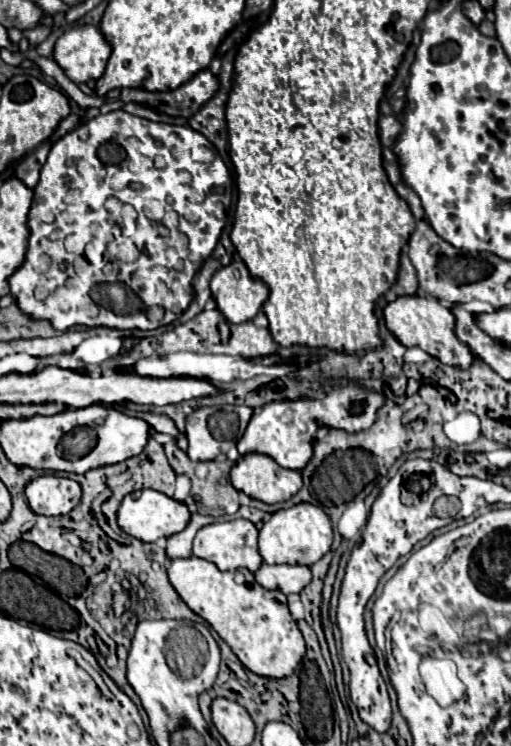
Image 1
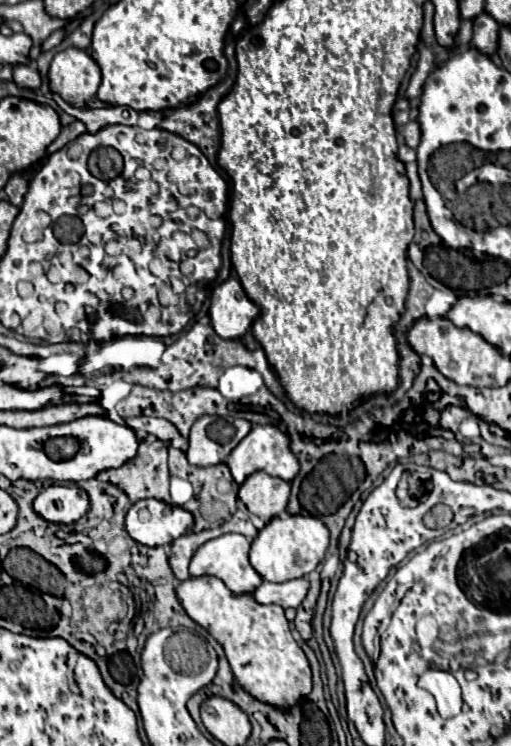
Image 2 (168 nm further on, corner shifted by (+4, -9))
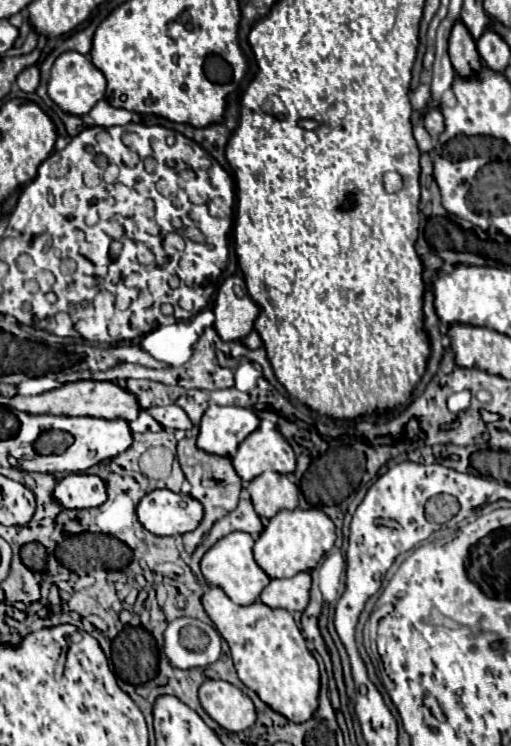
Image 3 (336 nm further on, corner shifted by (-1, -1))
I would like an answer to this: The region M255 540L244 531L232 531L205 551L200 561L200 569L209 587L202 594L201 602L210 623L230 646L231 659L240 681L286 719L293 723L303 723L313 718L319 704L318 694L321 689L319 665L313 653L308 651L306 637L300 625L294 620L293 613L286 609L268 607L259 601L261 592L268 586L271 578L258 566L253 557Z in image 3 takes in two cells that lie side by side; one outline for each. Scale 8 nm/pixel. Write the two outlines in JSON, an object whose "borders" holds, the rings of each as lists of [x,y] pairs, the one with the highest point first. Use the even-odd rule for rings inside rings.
{"borders":[[[[232,531],[218,539],[200,561],[200,569],[208,586],[217,586],[239,605],[249,605],[259,600],[261,592],[268,586],[271,578],[258,566],[253,557],[253,545],[255,538],[244,531]]],[[[209,586],[202,594],[201,602],[210,623],[230,646],[231,659],[240,681],[248,689],[255,691],[266,705],[284,715],[289,721],[303,723],[313,718],[319,704],[318,694],[321,689],[319,665],[313,653],[308,651],[306,637],[300,625],[294,620],[293,613],[286,609],[268,607],[259,600],[249,605],[239,605],[239,603],[234,603],[221,587],[217,586]]]]}

